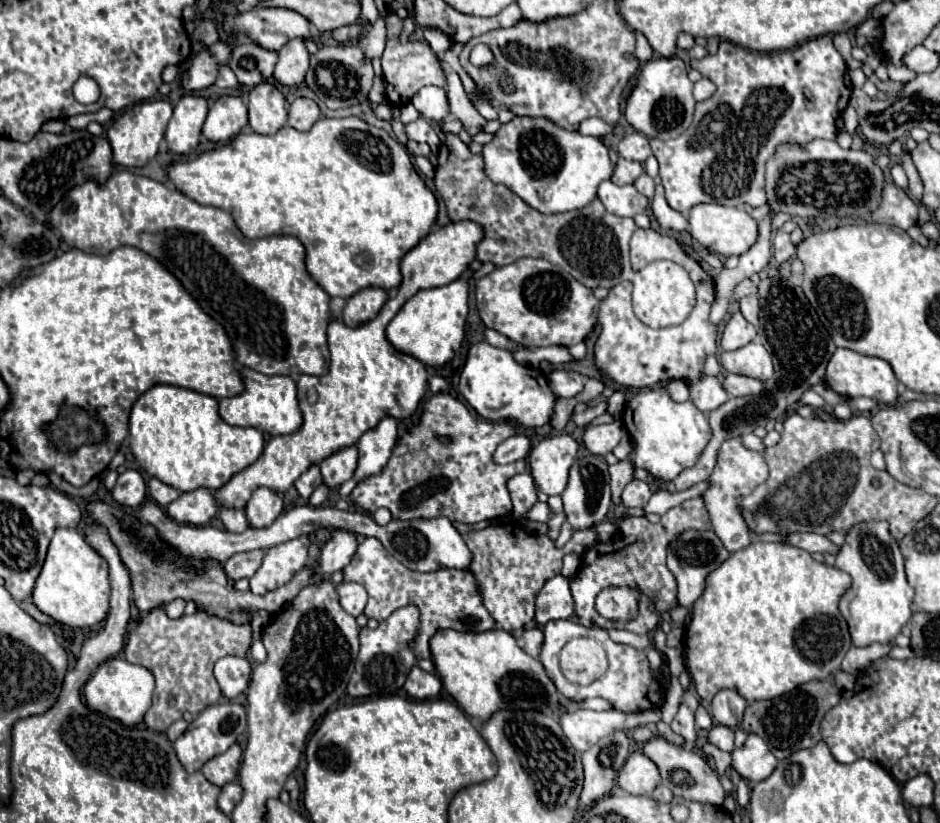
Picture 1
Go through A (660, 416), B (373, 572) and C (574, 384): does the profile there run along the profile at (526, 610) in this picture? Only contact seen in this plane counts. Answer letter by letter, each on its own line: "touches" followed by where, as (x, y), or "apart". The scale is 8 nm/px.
A: apart
B: touches (482, 597)
C: apart

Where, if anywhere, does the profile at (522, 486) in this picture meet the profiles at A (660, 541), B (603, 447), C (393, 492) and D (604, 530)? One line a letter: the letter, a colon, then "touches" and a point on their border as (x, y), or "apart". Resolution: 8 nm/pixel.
A: apart
B: apart
C: touches (508, 490)
D: apart

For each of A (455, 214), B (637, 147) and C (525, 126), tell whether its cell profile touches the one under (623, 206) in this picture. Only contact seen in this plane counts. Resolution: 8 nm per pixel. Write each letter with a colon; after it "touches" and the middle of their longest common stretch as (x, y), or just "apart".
A: touches (611, 211)
B: apart
C: touches (599, 185)

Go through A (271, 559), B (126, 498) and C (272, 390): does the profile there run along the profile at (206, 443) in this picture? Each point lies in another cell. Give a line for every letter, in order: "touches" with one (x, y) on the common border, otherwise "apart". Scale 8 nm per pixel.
A: apart
B: touches (141, 471)
C: touches (238, 425)

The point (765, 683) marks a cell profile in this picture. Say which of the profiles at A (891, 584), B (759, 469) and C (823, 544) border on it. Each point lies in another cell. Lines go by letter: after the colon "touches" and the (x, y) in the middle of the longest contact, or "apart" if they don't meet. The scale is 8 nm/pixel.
A: touches (840, 600)
B: touches (743, 547)
C: touches (799, 547)

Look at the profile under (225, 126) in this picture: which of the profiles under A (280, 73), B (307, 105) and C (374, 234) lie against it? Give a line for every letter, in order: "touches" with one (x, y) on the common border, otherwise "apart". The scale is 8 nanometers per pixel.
A: apart
B: apart
C: touches (233, 137)

